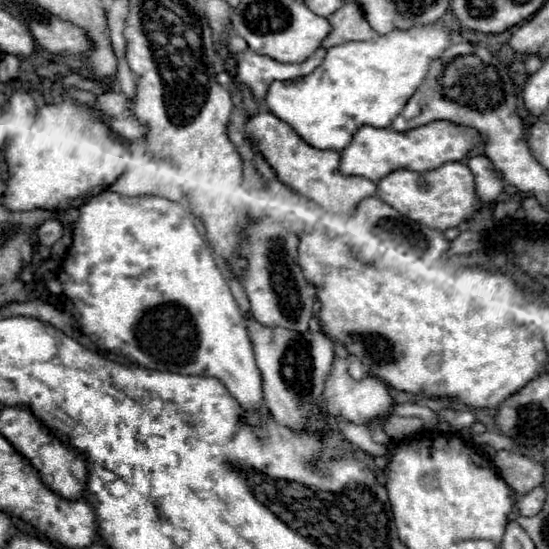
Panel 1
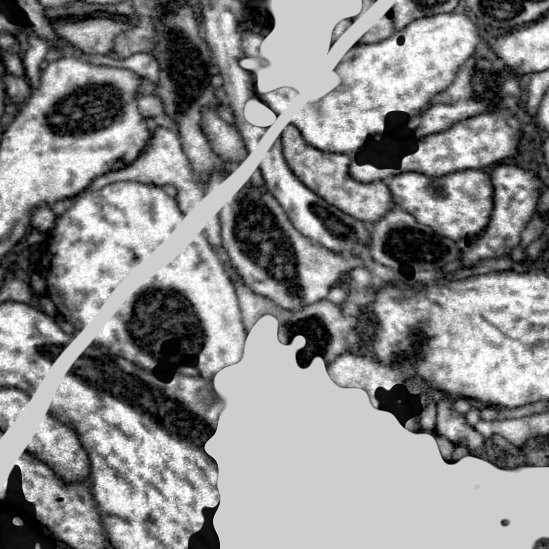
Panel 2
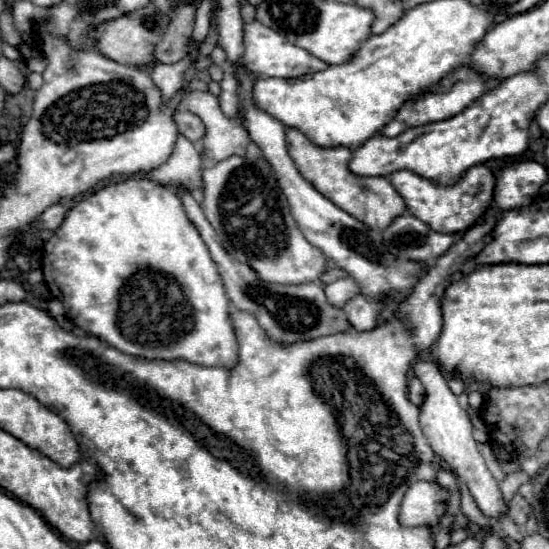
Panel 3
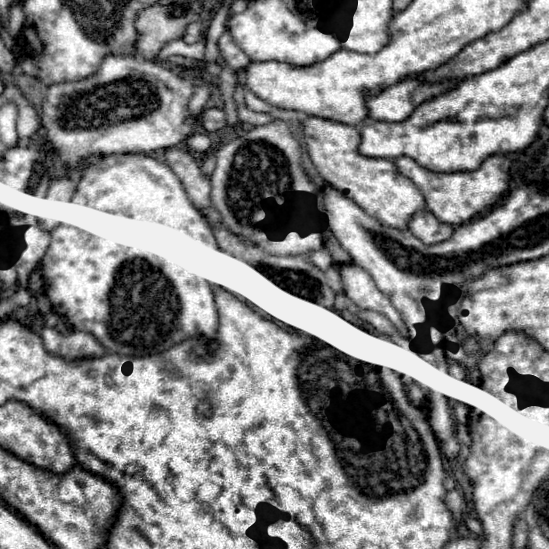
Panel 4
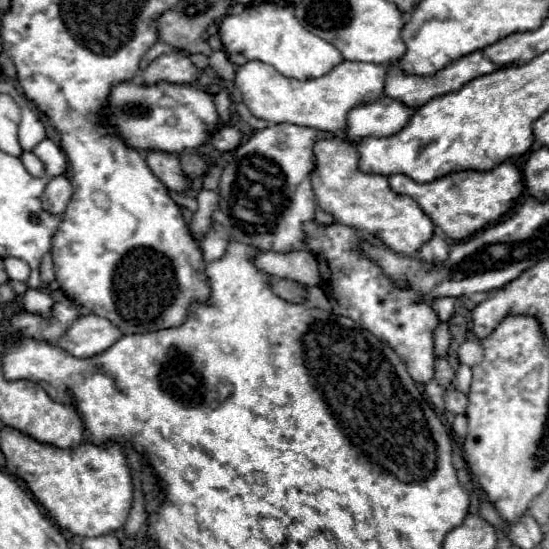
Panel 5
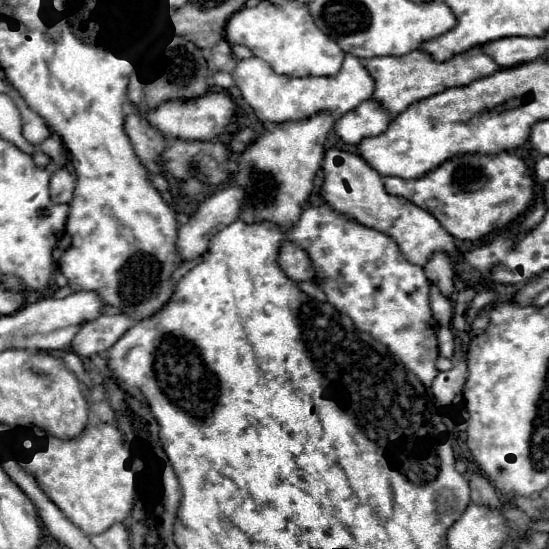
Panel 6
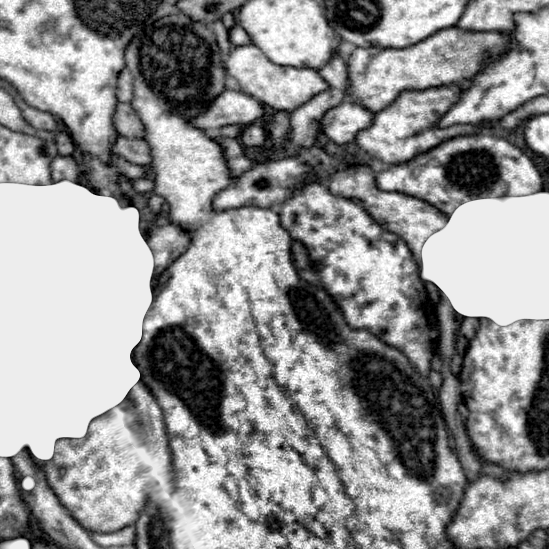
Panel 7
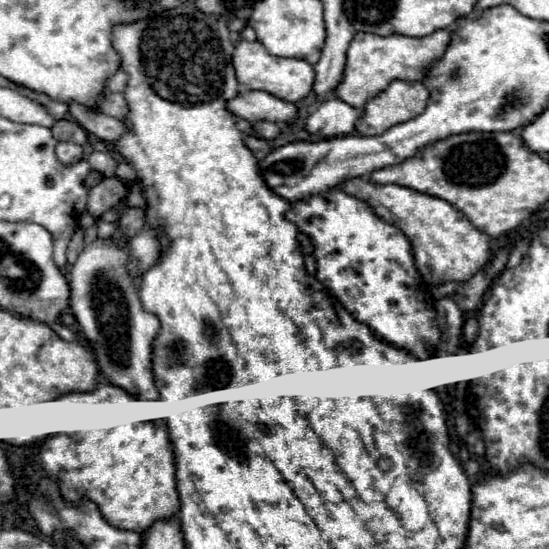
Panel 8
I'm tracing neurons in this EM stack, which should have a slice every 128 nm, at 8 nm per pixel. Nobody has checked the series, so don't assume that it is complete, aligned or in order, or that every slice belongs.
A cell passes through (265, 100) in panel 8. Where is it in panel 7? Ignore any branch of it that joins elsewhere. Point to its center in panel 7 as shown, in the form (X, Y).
(232, 108)

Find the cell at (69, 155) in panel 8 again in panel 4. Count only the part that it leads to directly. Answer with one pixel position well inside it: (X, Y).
(60, 191)

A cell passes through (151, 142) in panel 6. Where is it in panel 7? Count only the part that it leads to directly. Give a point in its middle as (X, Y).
(126, 122)

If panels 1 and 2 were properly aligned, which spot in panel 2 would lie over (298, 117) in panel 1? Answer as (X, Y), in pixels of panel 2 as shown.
(306, 121)

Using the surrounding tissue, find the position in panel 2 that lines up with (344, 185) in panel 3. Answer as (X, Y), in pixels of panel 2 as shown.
(346, 186)

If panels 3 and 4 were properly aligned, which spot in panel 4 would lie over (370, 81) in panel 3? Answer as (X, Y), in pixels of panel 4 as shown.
(376, 67)

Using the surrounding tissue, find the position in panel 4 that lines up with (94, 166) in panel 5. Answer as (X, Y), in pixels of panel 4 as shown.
(98, 156)

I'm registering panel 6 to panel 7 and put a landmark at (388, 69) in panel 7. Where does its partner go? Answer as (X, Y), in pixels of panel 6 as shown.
(391, 76)

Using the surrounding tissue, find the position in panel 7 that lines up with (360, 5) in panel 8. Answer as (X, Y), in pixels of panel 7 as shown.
(359, 11)

